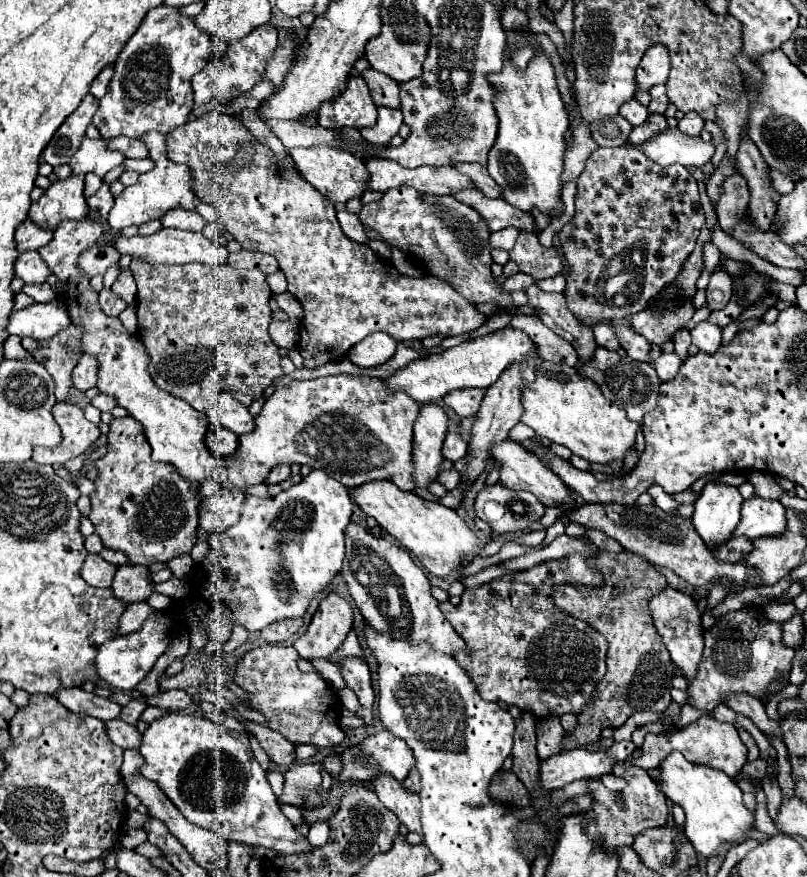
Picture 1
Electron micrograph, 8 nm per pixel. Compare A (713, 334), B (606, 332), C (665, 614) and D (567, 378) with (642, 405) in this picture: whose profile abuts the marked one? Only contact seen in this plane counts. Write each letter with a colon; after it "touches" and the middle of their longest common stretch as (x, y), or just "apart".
A: apart
B: touches (607, 348)
C: apart
D: touches (606, 396)

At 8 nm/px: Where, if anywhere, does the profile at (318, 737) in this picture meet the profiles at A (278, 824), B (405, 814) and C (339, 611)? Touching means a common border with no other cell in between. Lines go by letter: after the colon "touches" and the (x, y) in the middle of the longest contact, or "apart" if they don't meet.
A: apart
B: apart
C: touches (296, 651)

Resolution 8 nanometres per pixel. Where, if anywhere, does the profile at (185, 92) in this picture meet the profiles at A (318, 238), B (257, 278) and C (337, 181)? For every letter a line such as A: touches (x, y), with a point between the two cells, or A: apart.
A: touches (179, 126)
B: apart
C: apart

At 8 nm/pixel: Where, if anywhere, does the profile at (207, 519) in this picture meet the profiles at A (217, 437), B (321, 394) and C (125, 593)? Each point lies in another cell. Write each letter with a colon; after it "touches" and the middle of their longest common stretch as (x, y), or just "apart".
A: apart
B: touches (233, 491)
C: apart

